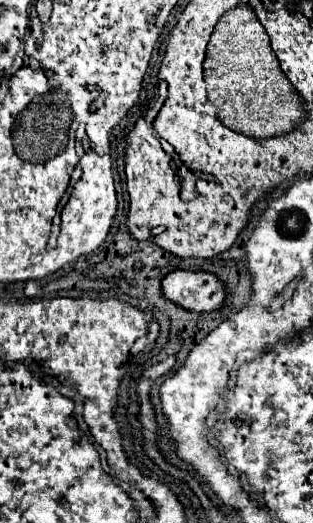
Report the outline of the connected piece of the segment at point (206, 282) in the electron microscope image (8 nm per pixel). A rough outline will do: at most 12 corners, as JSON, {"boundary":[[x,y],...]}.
{"boundary":[[175,270],[163,294],[195,312],[215,312],[227,286],[211,272]]}

